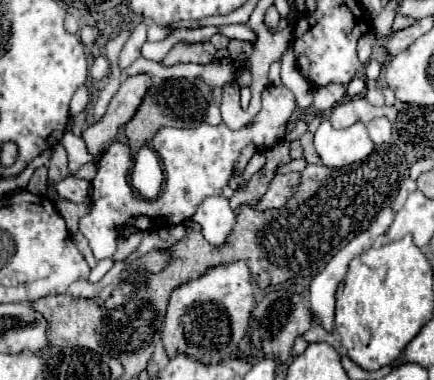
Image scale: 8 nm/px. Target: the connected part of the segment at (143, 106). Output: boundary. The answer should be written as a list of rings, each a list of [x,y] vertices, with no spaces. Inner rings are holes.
[[[167,78],[159,84],[153,84],[145,92],[135,116],[125,124],[129,148],[137,148],[137,144],[149,144],[153,140],[157,128],[163,128],[163,126],[195,128],[197,124],[201,124],[205,120],[205,112],[207,112],[207,100],[203,98],[203,94],[195,86],[195,82],[191,82],[187,78]]]

